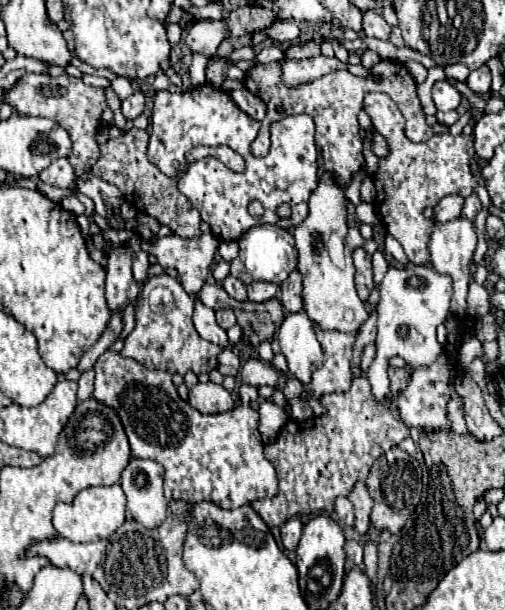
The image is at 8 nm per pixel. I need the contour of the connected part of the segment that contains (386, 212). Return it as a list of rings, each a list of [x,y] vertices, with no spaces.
[[[368,93],[364,97],[364,109],[372,119],[374,129],[386,139],[388,155],[380,157],[378,171],[374,173],[376,187],[376,211],[386,225],[386,231],[400,241],[404,253],[414,265],[430,263],[430,231],[432,221],[424,217],[426,207],[434,207],[442,197],[460,193],[464,197],[474,193],[478,179],[470,173],[470,161],[474,159],[472,135],[434,135],[426,143],[412,143],[404,135],[404,117],[396,103],[386,93]]]

